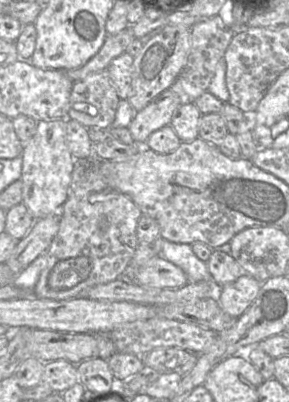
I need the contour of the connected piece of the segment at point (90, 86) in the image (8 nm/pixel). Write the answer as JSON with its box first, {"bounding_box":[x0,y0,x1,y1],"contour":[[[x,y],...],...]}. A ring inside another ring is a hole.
{"bounding_box":[67,70,119,129],"contour":[[[107,70],[89,74],[73,82],[67,119],[76,120],[86,128],[110,129],[119,101]]]}

